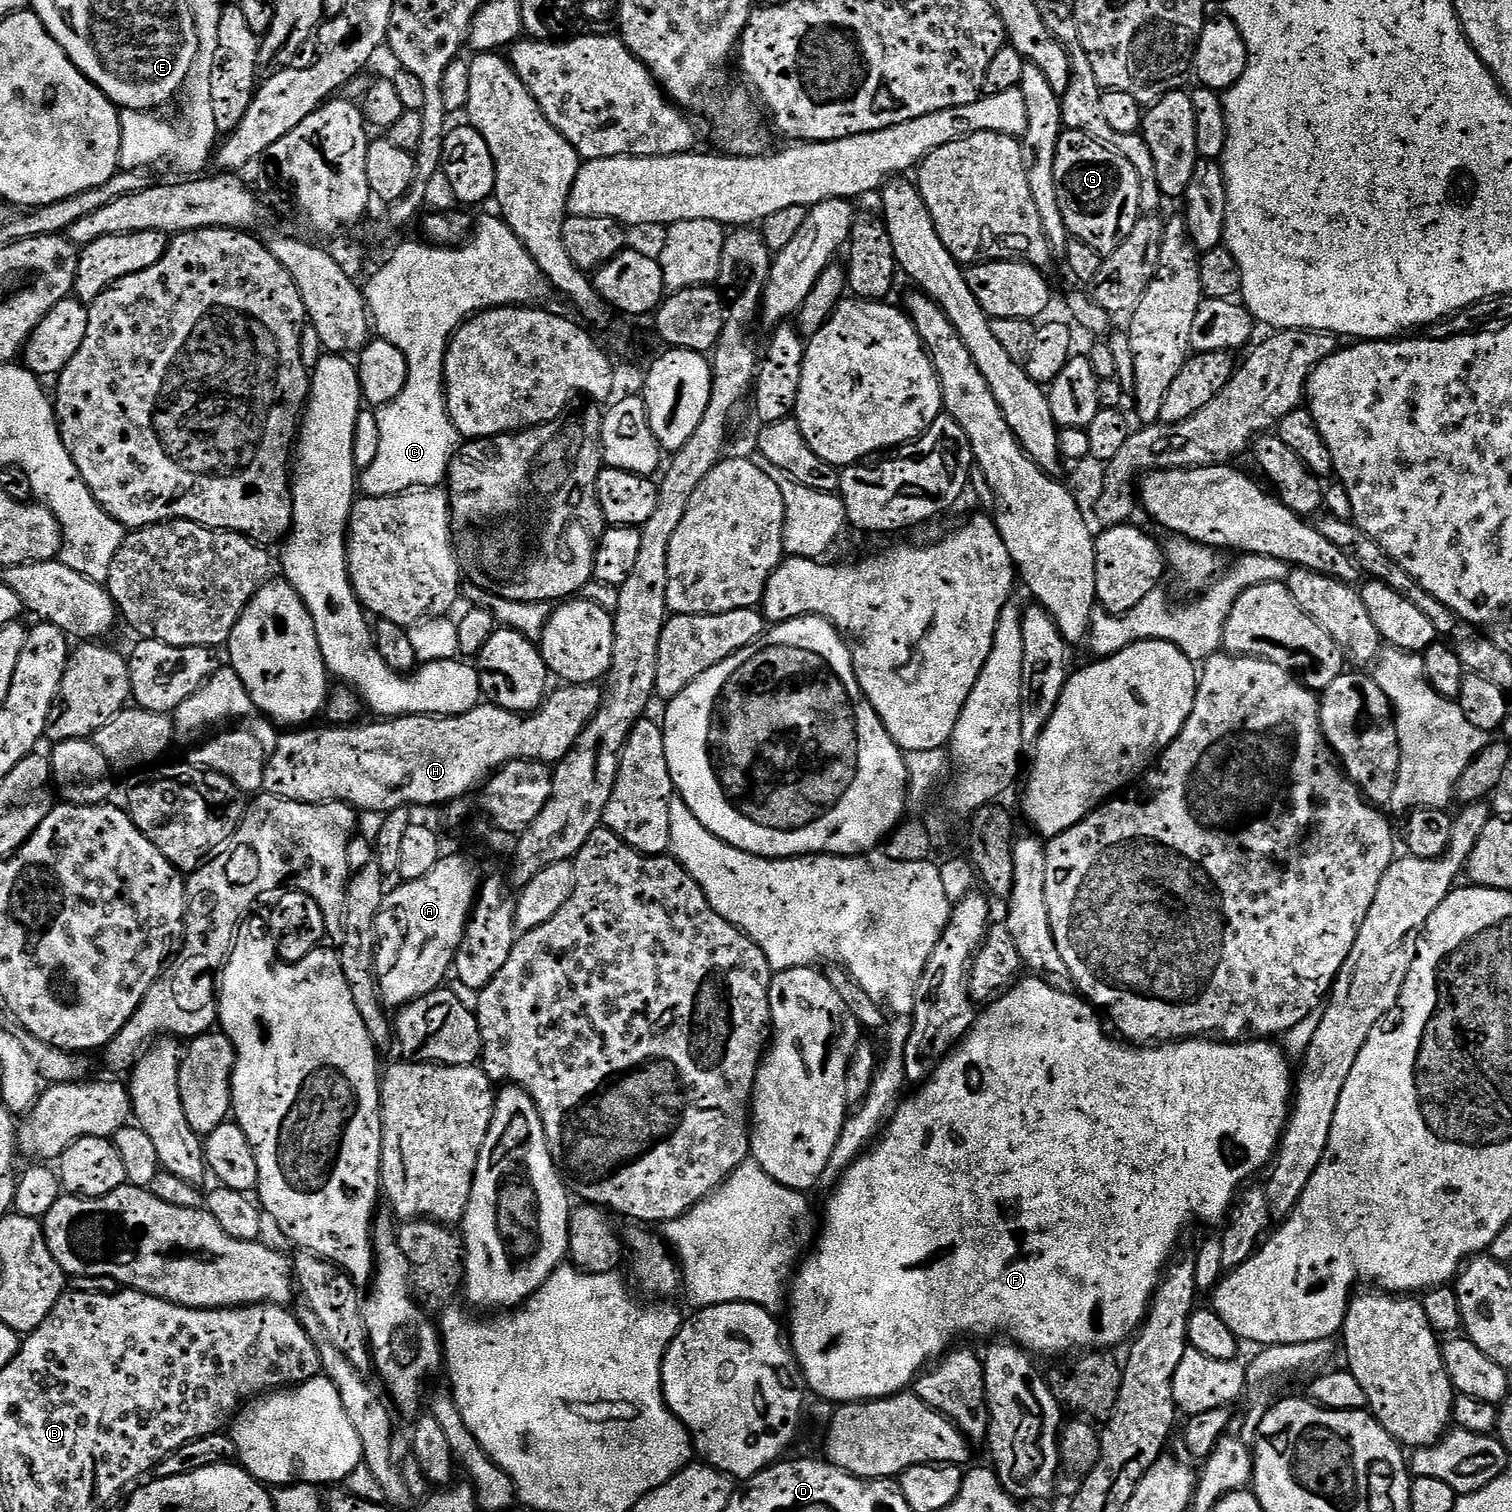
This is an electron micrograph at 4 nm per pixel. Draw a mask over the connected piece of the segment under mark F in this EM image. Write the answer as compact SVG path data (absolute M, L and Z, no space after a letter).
M1027 978L1027 979L1028 979L1028 980L1024 980L1024 979L1021 979L1021 980L1020 980L1020 981L1019 981L1019 982L1017 982L1017 983L1015 983L1015 984L1013 984L1013 985L1012 985L1012 987L1011 987L1011 988L1009 988L1009 989L1007 989L1007 991L1005 991L1005 992L1004 992L1004 993L1003 993L1003 994L1001 994L1001 995L999 995L999 996L997 996L997 997L995 997L995 999L993 999L993 1000L992 1000L992 1001L991 1001L991 1003L989 1003L989 1004L988 1004L988 1005L987 1005L987 1007L985 1007L985 1008L988 1008L988 1007L989 1007L989 1008L988 1008L988 1009L986 1009L986 1010L985 1010L985 1012L984 1012L984 1013L982 1013L982 1014L981 1014L981 1016L980 1016L980 1013L979 1013L979 1015L977 1015L977 1016L976 1016L976 1017L975 1017L975 1019L973 1019L973 1022L972 1022L972 1028L971 1028L971 1030L970 1030L970 1031L969 1031L969 1032L968 1032L968 1034L967 1034L967 1036L965 1036L965 1037L964 1037L964 1039L963 1039L963 1040L961 1040L961 1041L960 1041L960 1043L959 1043L959 1044L957 1044L957 1045L956 1045L956 1047L955 1047L955 1048L953 1048L953 1049L952 1049L952 1051L951 1051L951 1052L949 1052L949 1053L948 1053L948 1055L947 1055L947 1056L945 1056L945 1057L944 1057L944 1059L943 1059L943 1060L941 1060L941 1061L940 1061L940 1064L939 1064L939 1065L938 1065L938 1067L936 1067L936 1071L935 1071L935 1072L933 1072L933 1073L932 1073L932 1075L931 1075L931 1076L929 1076L929 1077L928 1077L928 1079L927 1079L927 1080L925 1080L925 1081L923 1081L923 1083L921 1083L921 1084L920 1084L920 1085L919 1085L919 1088L920 1088L920 1092L916 1092L916 1093L914 1093L914 1094L913 1094L913 1096L908 1096L908 1095L905 1095L905 1096L904 1096L904 1097L903 1097L903 1099L901 1099L901 1100L900 1100L900 1101L899 1101L899 1103L897 1103L897 1104L896 1104L896 1106L895 1106L895 1109L894 1109L894 1111L893 1111L893 1112L892 1112L892 1113L891 1113L891 1116L890 1116L890 1119L889 1119L889 1120L888 1120L888 1121L887 1121L887 1123L885 1123L885 1124L884 1124L884 1125L883 1125L883 1128L882 1128L882 1135L881 1135L881 1136L880 1136L880 1137L879 1137L879 1139L877 1139L877 1140L876 1140L876 1141L875 1141L875 1143L873 1143L873 1144L872 1144L872 1145L871 1145L871 1147L869 1147L869 1148L868 1148L868 1149L867 1149L867 1150L865 1150L865 1151L863 1151L863 1152L861 1152L861 1154L860 1154L860 1155L859 1155L859 1156L858 1156L858 1157L856 1157L856 1160L855 1160L855 1161L853 1161L853 1163L852 1163L852 1164L851 1164L851 1165L849 1165L849 1167L848 1167L848 1168L847 1168L847 1169L845 1169L845 1171L844 1171L844 1173L843 1173L843 1175L842 1175L842 1177L841 1177L841 1178L840 1178L840 1179L839 1179L839 1181L838 1181L838 1183L837 1183L837 1184L836 1184L836 1185L835 1185L835 1188L834 1188L834 1191L833 1191L833 1192L832 1192L832 1193L834 1193L834 1192L836 1192L836 1193L834 1193L834 1194L833 1194L833 1196L832 1196L832 1197L830 1197L830 1198L829 1198L829 1200L828 1200L828 1209L826 1209L826 1210L825 1210L825 1212L824 1212L824 1229L822 1229L822 1230L821 1230L821 1232L820 1232L820 1229L819 1229L819 1232L818 1232L818 1239L817 1239L817 1240L816 1240L816 1241L815 1241L815 1244L814 1244L814 1249L815 1249L815 1248L816 1248L816 1252L812 1252L812 1251L809 1251L809 1252L808 1252L808 1253L807 1253L807 1256L806 1256L806 1259L805 1259L805 1260L804 1260L804 1261L803 1261L803 1263L801 1263L801 1264L800 1264L800 1265L799 1265L799 1268L798 1268L798 1271L797 1271L797 1272L796 1272L796 1273L795 1273L795 1276L794 1276L794 1279L793 1279L793 1280L792 1280L792 1281L791 1281L791 1284L790 1284L790 1306L791 1306L791 1302L792 1302L792 1321L790 1321L790 1322L789 1322L789 1324L786 1324L786 1332L787 1332L787 1335L788 1335L788 1336L789 1336L789 1337L790 1337L790 1347L791 1347L791 1349L792 1349L792 1353L794 1353L794 1354L795 1354L795 1356L796 1356L796 1360L797 1360L797 1362L799 1362L799 1364L800 1364L800 1372L801 1372L801 1373L802 1373L802 1374L803 1374L803 1376L804 1376L804 1382L805 1382L805 1385L806 1385L806 1388L807 1388L807 1391L808 1391L808 1392L809 1392L809 1393L812 1393L812 1392L817 1392L817 1394L818 1394L818 1395L820 1395L820 1396L821 1396L821 1398L822 1398L822 1399L824 1399L824 1400L833 1400L833 1402L834 1402L834 1403L833 1403L833 1405L836 1405L836 1406L839 1406L839 1405L842 1405L842 1404L855 1404L855 1403L857 1403L857 1402L863 1402L863 1401L866 1401L866 1400L887 1400L887 1399L888 1399L888 1397L890 1397L890 1396L895 1396L895 1395L896 1395L896 1393L897 1393L897 1392L902 1392L902 1391L905 1391L905 1389L907 1389L907 1388L908 1388L908 1387L909 1387L909 1385L911 1385L911 1384L912 1384L912 1383L913 1383L913 1381L915 1381L915 1379L916 1379L916 1377L917 1377L917 1376L919 1376L919 1375L920 1375L920 1373L921 1373L921 1371L922 1371L922 1370L924 1370L924 1369L927 1369L927 1368L928 1368L928 1367L929 1367L929 1365L931 1365L931 1364L932 1364L932 1363L933 1363L933 1362L935 1362L935 1361L937 1361L937 1360L939 1360L939 1359L940 1359L940 1357L941 1357L941 1356L943 1356L943 1355L944 1355L944 1353L945 1353L945 1352L947 1352L947 1351L949 1351L949 1349L951 1349L951 1348L952 1348L952 1347L953 1347L953 1345L955 1345L955 1344L956 1344L956 1343L957 1343L957 1341L959 1341L959 1340L956 1340L956 1339L958 1339L958 1338L959 1338L959 1336L992 1336L992 1335L993 1335L993 1336L992 1336L992 1337L995 1337L995 1336L996 1336L996 1335L997 1335L997 1334L1003 1334L1003 1335L1004 1335L1004 1336L1005 1336L1005 1337L1007 1337L1007 1339L1008 1339L1008 1340L1009 1340L1009 1341L1012 1341L1012 1342L1015 1342L1015 1343L1017 1343L1017 1344L1019 1344L1019 1345L1020 1345L1020 1347L1021 1347L1021 1348L1023 1348L1023 1349L1025 1349L1025 1350L1027 1350L1027 1351L1028 1351L1028 1352L1029 1352L1029 1353L1032 1353L1032 1354L1035 1354L1035 1355L1036 1355L1036 1356L1037 1356L1037 1357L1039 1357L1039 1356L1038 1356L1038 1355L1040 1355L1040 1356L1060 1356L1060 1355L1062 1355L1062 1354L1063 1354L1063 1352L1072 1352L1072 1351L1073 1351L1073 1352L1072 1352L1072 1353L1075 1353L1075 1352L1076 1352L1076 1351L1077 1351L1077 1350L1096 1350L1096 1349L1100 1349L1100 1350L1112 1350L1112 1349L1115 1349L1115 1347L1114 1347L1114 1346L1115 1346L1115 1344L1120 1344L1120 1343L1122 1343L1122 1342L1123 1342L1123 1340L1124 1340L1124 1339L1126 1339L1126 1340L1125 1340L1125 1341L1127 1341L1127 1340L1128 1340L1128 1339L1129 1339L1129 1337L1131 1337L1131 1336L1132 1336L1132 1335L1133 1335L1133 1333L1135 1333L1135 1332L1136 1332L1136 1331L1137 1331L1137 1329L1139 1329L1139 1327L1140 1327L1140 1325L1141 1325L1141 1324L1143 1324L1143 1322L1144 1322L1144 1318L1145 1318L1145 1316L1147 1316L1147 1315L1148 1315L1148 1306L1149 1306L1149 1304L1151 1304L1151 1303L1152 1303L1152 1295L1153 1295L1153 1294L1155 1294L1155 1293L1156 1293L1156 1287L1157 1287L1157 1286L1159 1286L1159 1285L1160 1285L1160 1278L1161 1278L1161 1276L1163 1276L1163 1274L1164 1274L1164 1270L1165 1270L1165 1267L1166 1267L1166 1265L1167 1265L1167 1264L1168 1264L1168 1263L1169 1263L1169 1261L1171 1261L1171 1260L1172 1260L1172 1259L1173 1259L1173 1256L1174 1256L1174 1253L1175 1253L1175 1252L1176 1252L1176 1251L1177 1251L1177 1249L1176 1249L1176 1250L1175 1250L1175 1248L1176 1248L1176 1243L1178 1243L1178 1242L1179 1242L1179 1240L1180 1240L1180 1235L1182 1235L1182 1234L1183 1234L1183 1232L1184 1232L1184 1227L1186 1227L1186 1226L1187 1226L1187 1224L1188 1224L1188 1223L1190 1223L1190 1222L1191 1222L1191 1220L1205 1220L1205 1222L1206 1222L1206 1223L1208 1223L1208 1224L1216 1224L1216 1223L1218 1223L1218 1222L1219 1222L1219 1220L1220 1220L1220 1219L1221 1219L1221 1221L1223 1221L1223 1220L1224 1220L1224 1219L1225 1219L1225 1217L1227 1217L1227 1216L1228 1216L1228 1215L1229 1215L1229 1212L1230 1212L1230 1211L1232 1211L1232 1208L1233 1208L1233 1205L1234 1205L1234 1204L1235 1204L1235 1203L1236 1203L1236 1201L1237 1201L1237 1197L1238 1197L1238 1196L1240 1196L1240 1194L1241 1194L1241 1192L1242 1192L1242 1189L1243 1189L1243 1188L1244 1188L1244 1187L1245 1187L1245 1185L1247 1185L1247 1184L1248 1184L1248 1183L1249 1183L1249 1181L1247 1181L1247 1180L1248 1180L1248 1179L1250 1179L1250 1178L1251 1178L1251 1176L1256 1176L1256 1175L1258 1175L1258 1174L1259 1174L1259 1172L1260 1172L1260 1171L1262 1171L1262 1170L1263 1170L1263 1168L1264 1168L1264 1167L1265 1167L1265 1168L1264 1168L1264 1171L1265 1171L1265 1169L1267 1169L1267 1168L1268 1168L1268 1167L1269 1167L1269 1165L1271 1165L1271 1164L1272 1164L1272 1163L1273 1163L1273 1160L1274 1160L1274 1157L1275 1157L1275 1154L1276 1154L1276 1149L1277 1149L1277 1148L1279 1148L1279 1147L1280 1147L1280 1137L1281 1137L1281 1136L1283 1136L1283 1134L1284 1134L1284 1126L1285 1126L1285 1124L1287 1124L1287 1123L1288 1123L1288 1114L1289 1114L1289 1111L1290 1111L1290 1101L1291 1101L1291 1100L1292 1100L1292 1099L1293 1099L1293 1096L1294 1096L1294 1068L1291 1068L1291 1066L1290 1066L1290 1065L1288 1065L1288 1060L1289 1060L1289 1057L1288 1057L1288 1056L1287 1056L1287 1055L1286 1055L1286 1053L1285 1053L1285 1051L1284 1051L1284 1049L1283 1049L1283 1047L1281 1047L1281 1045L1280 1045L1280 1044L1279 1044L1279 1043L1276 1043L1276 1042L1273 1042L1273 1041L1272 1041L1272 1040L1271 1040L1271 1039L1268 1039L1268 1038L1248 1038L1248 1039L1245 1039L1245 1040L1244 1040L1244 1041L1243 1041L1243 1042L1221 1042L1221 1041L1220 1041L1220 1040L1219 1040L1219 1039L1216 1039L1216 1038L1193 1038L1193 1039L1190 1039L1190 1040L1182 1040L1182 1041L1179 1041L1179 1042L1164 1042L1164 1043L1161 1043L1161 1044L1160 1044L1160 1045L1159 1045L1159 1046L1129 1046L1129 1045L1128 1045L1128 1044L1127 1044L1127 1043L1124 1043L1124 1042L1121 1042L1121 1041L1120 1041L1120 1040L1119 1040L1119 1039L1116 1039L1116 1040L1117 1040L1117 1041L1116 1041L1116 1040L1111 1040L1111 1038L1110 1038L1110 1037L1108 1037L1108 1032L1107 1032L1107 1030L1106 1030L1106 1029L1104 1029L1104 1024L1105 1024L1105 1021L1104 1021L1104 1020L1103 1020L1103 1019L1101 1019L1101 1017L1100 1017L1100 1016L1099 1016L1099 1015L1098 1015L1098 1012L1097 1012L1097 1009L1096 1009L1096 1008L1095 1008L1095 1007L1093 1007L1093 1005L1091 1005L1091 1004L1089 1004L1089 1003L1088 1003L1088 1001L1087 1001L1087 1000L1085 1000L1085 999L1084 999L1084 997L1083 997L1083 996L1081 996L1081 995L1079 995L1079 994L1073 994L1073 993L1072 993L1072 992L1071 992L1071 991L1068 991L1068 990L1065 990L1065 989L1062 989L1062 988L1055 988L1055 987L1054 987L1054 985L1053 985L1053 984L1047 984L1047 982L1046 982L1046 981L1045 981L1045 980L1041 980L1041 979L1039 979L1039 978Z

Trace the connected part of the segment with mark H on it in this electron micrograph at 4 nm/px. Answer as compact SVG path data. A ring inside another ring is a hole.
M574 684L571 686L560 686L564 688L560 688L556 693L553 691L551 695L545 699L544 703L540 705L539 708L536 709L535 712L531 714L521 714L518 712L511 712L510 710L506 710L505 708L500 708L496 704L491 702L481 702L476 705L475 708L470 709L466 714L462 714L461 716L402 716L399 718L388 718L383 722L376 722L380 724L364 724L365 722L357 723L355 726L323 726L324 728L316 729L312 727L316 726L304 726L299 730L288 730L288 732L279 737L277 739L276 745L274 746L274 750L268 756L268 764L264 768L264 787L263 791L267 793L269 796L277 796L278 798L282 798L283 800L297 800L298 802L302 802L303 804L322 804L325 802L343 802L346 804L351 804L353 808L359 810L361 813L364 812L380 812L379 814L387 814L393 812L395 808L407 808L409 806L417 806L416 804L444 804L447 805L449 802L456 802L456 799L459 796L464 796L468 791L471 790L472 787L477 784L477 786L483 785L485 781L487 781L488 777L492 775L494 772L499 772L501 768L504 767L505 764L508 764L512 760L540 760L543 764L547 764L549 766L555 766L560 763L561 758L565 756L570 749L576 745L576 740L582 734L582 730L589 724L590 721L594 718L594 714L600 708L600 701L602 699L602 692L596 684Z

